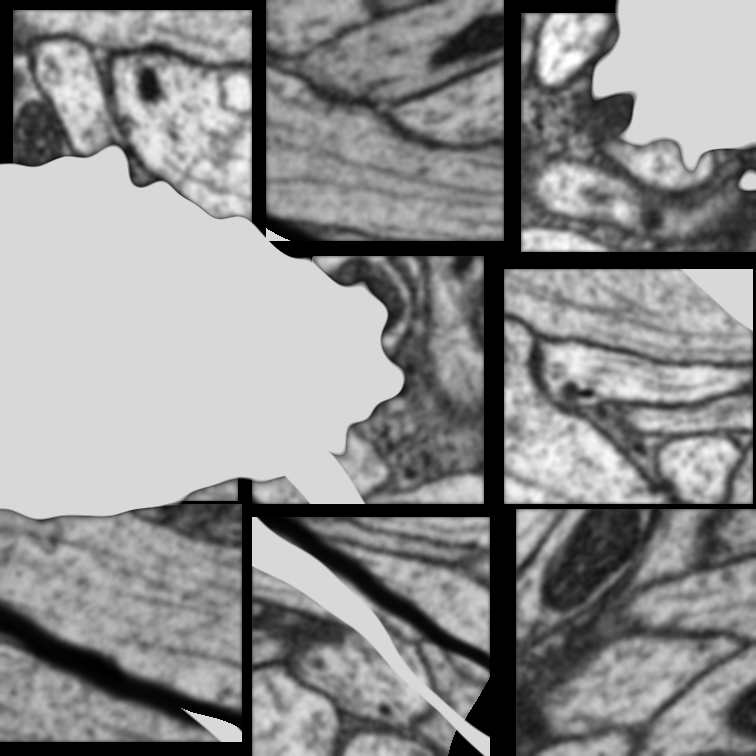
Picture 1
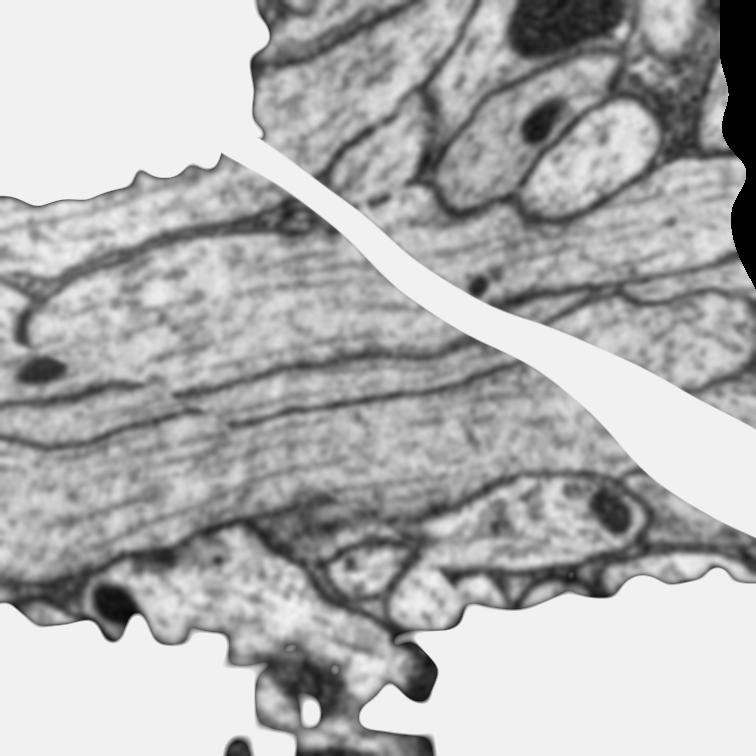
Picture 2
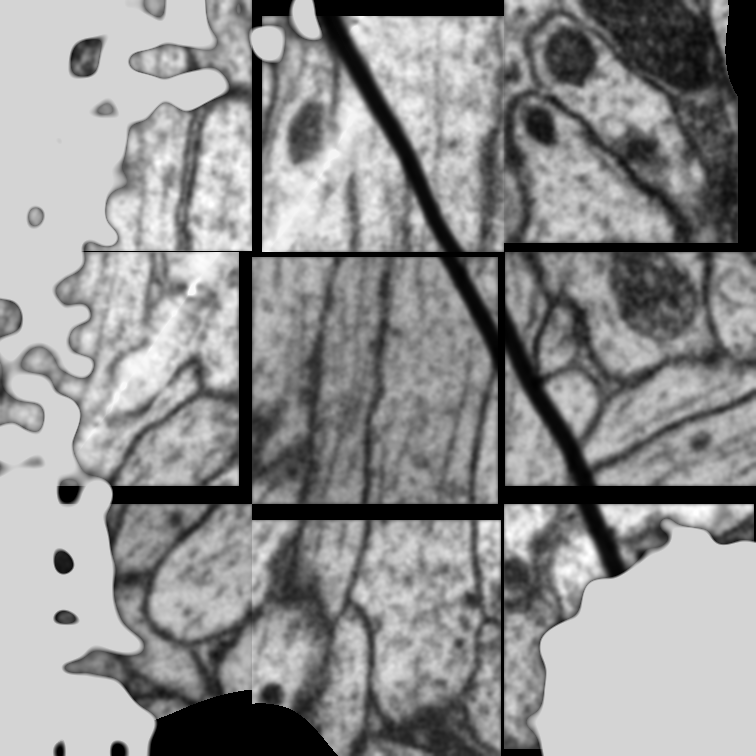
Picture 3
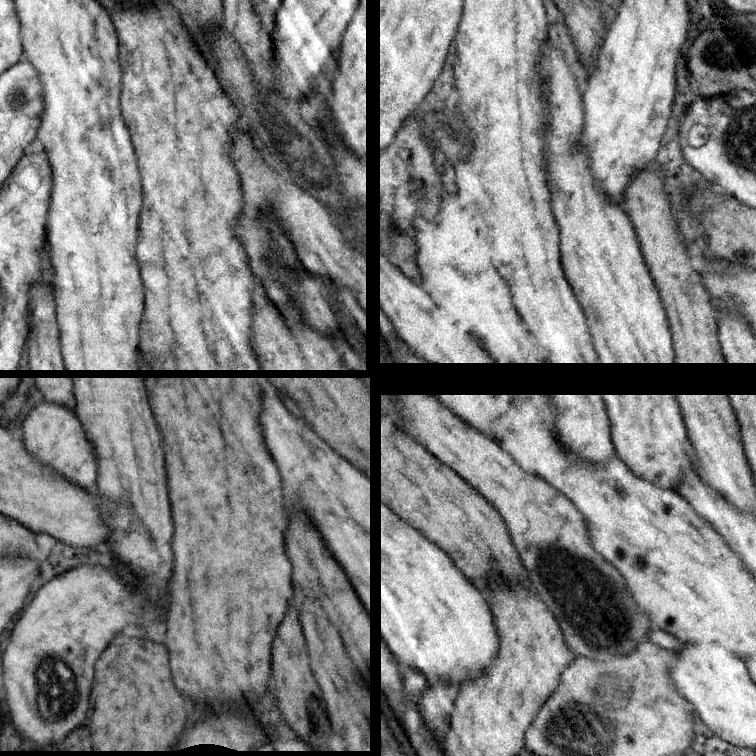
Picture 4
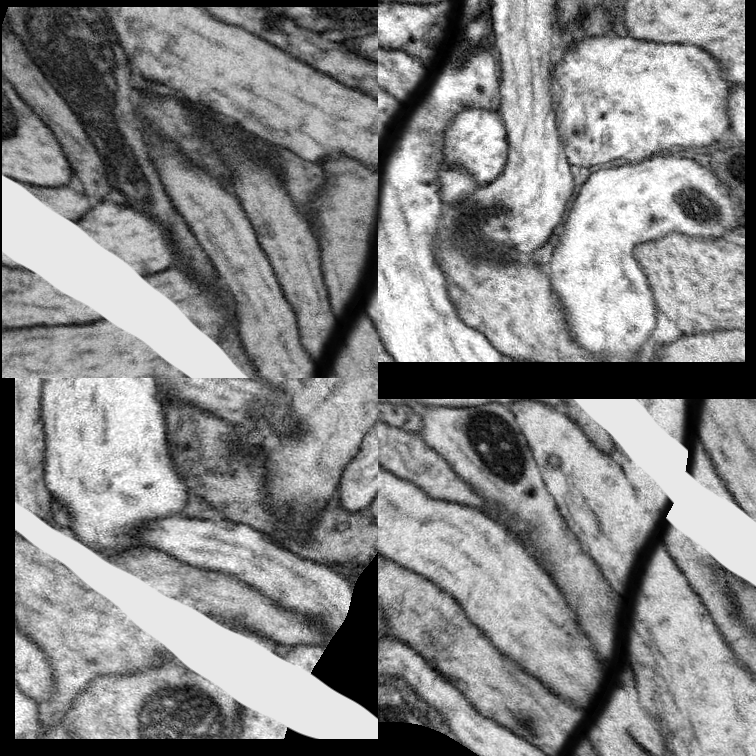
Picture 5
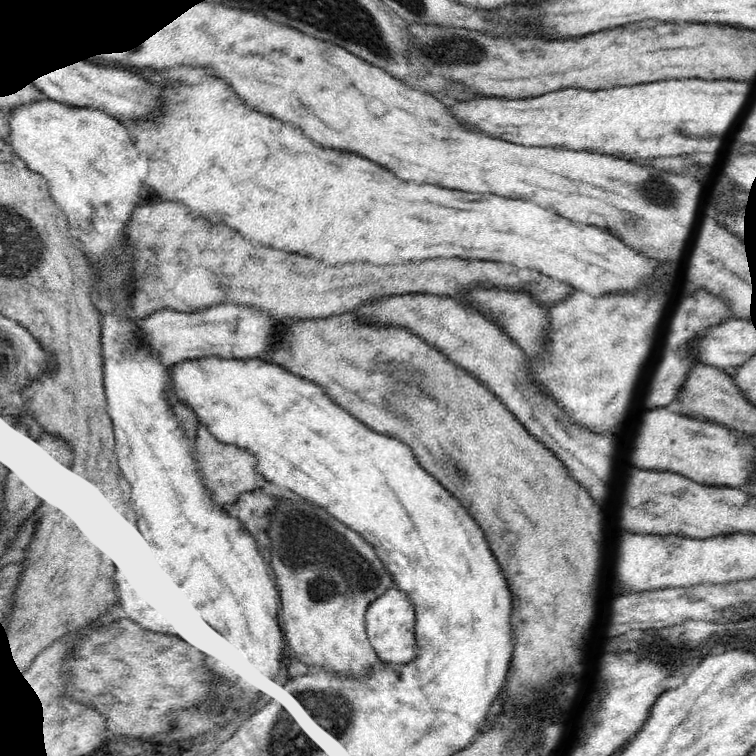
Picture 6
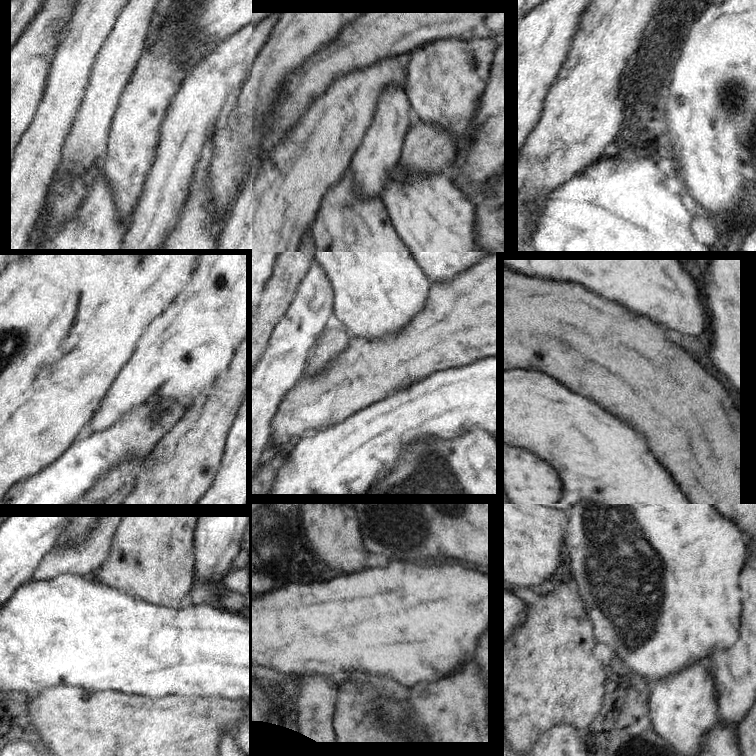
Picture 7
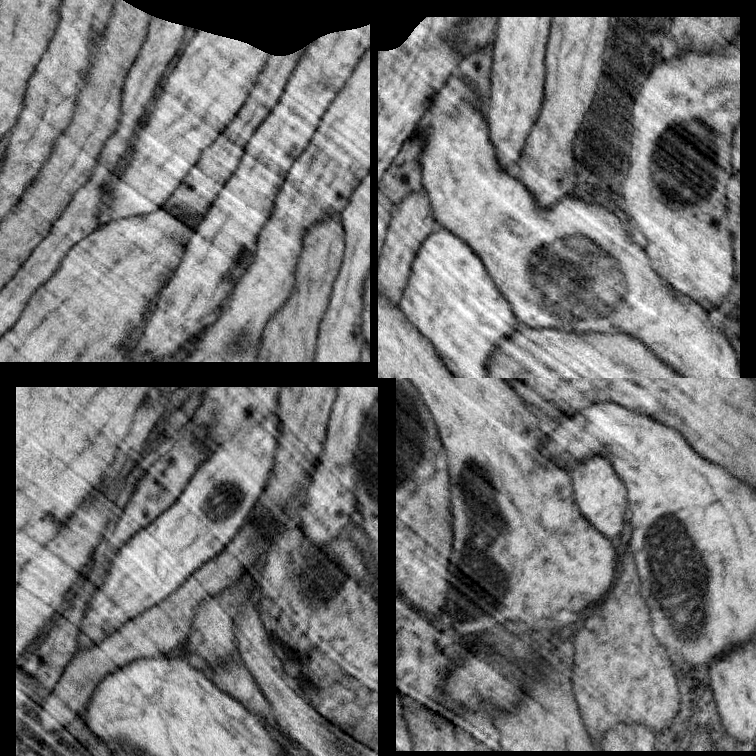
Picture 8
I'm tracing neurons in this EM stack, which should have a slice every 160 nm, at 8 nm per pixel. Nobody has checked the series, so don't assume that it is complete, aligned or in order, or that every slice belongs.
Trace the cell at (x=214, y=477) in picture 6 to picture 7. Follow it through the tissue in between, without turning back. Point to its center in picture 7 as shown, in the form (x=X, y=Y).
(x=335, y=533)

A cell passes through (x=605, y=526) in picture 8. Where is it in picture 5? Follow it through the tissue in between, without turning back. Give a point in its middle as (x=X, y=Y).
(x=477, y=142)

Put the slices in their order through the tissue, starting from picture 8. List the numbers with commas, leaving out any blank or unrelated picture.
8, 7, 6, 5, 4, 3, 2, 1

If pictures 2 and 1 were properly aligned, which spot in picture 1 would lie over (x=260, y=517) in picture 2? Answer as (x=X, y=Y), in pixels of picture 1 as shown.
(x=547, y=338)

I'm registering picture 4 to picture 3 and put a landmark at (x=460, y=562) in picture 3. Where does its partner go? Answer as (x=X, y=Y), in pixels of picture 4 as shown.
(x=187, y=587)

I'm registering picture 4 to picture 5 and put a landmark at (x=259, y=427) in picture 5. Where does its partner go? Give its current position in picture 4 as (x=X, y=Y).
(x=307, y=648)

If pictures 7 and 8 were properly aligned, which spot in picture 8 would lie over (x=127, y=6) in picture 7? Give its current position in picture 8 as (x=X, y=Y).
(x=121, y=100)

